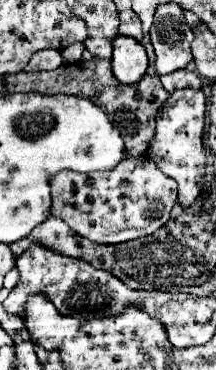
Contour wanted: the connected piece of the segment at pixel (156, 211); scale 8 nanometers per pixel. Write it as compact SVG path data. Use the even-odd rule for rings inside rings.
M130 156L122 160L114 170L104 172L80 174L62 170L50 180L50 188L52 188L50 212L62 218L70 226L70 230L74 230L74 234L82 234L82 238L90 238L90 242L96 244L118 244L154 234L162 224L170 220L170 210L174 208L176 202L176 182L162 174L162 170L158 170L158 166L146 156Z

